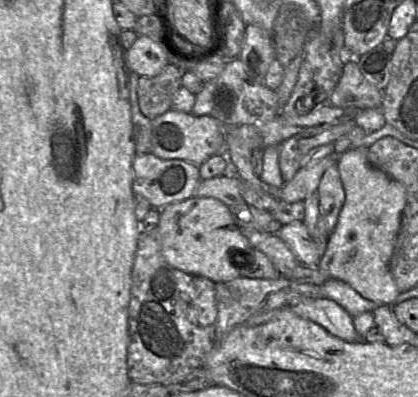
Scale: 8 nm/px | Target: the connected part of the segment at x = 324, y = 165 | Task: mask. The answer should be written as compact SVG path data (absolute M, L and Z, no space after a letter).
M329 155L313 165L300 168L289 182L282 185L279 199L287 203L305 201L316 193L323 173L336 163L336 155Z

